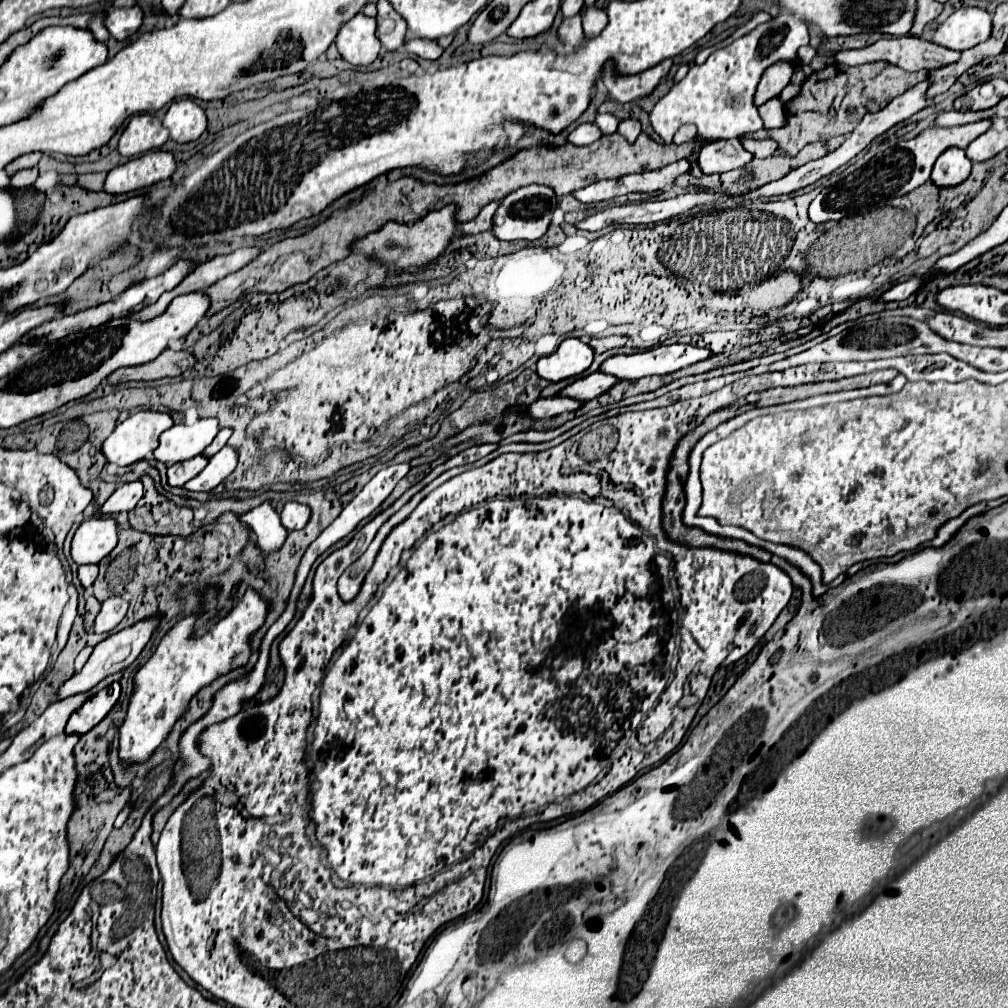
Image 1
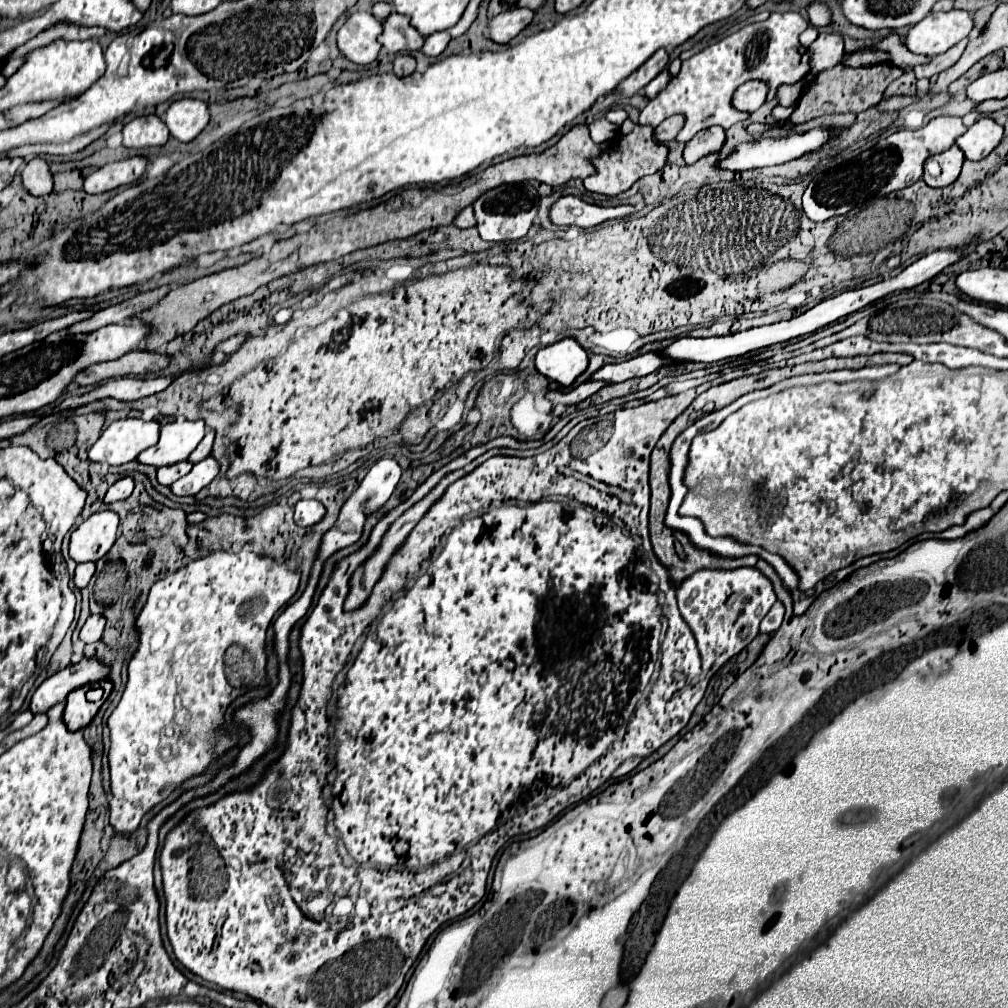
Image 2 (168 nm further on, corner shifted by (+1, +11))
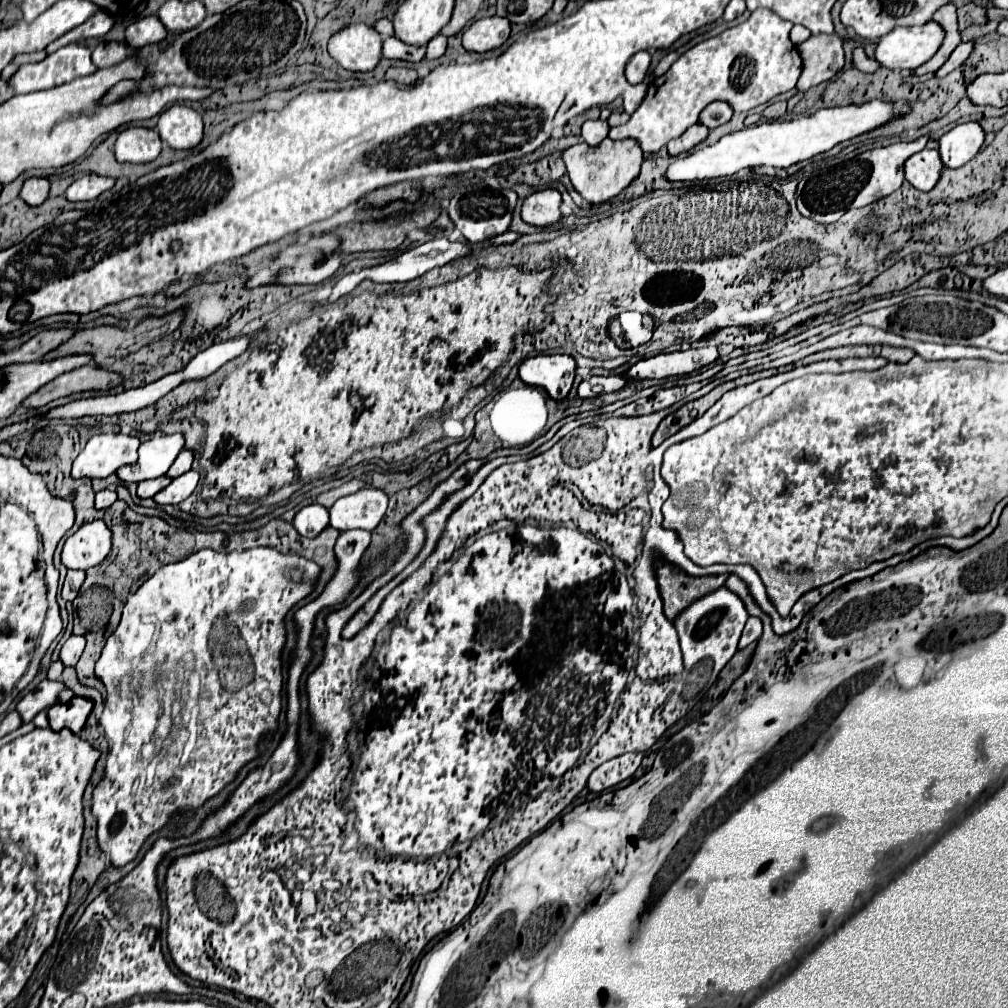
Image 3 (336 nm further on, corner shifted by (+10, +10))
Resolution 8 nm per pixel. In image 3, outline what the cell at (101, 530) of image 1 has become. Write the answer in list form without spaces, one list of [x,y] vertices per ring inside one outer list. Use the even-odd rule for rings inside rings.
[[[92,521],[70,535],[62,549],[62,565],[66,569],[90,569],[100,565],[110,553],[112,533],[104,521]]]

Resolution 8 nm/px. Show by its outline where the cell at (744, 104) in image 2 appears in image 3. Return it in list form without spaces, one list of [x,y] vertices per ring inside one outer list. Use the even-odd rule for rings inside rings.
[[[714,101],[714,103],[710,103],[710,105],[700,113],[698,123],[706,125],[708,129],[714,129],[714,127],[720,127],[720,125],[728,123],[728,121],[730,121],[730,117],[732,117],[730,107],[726,107],[724,103]]]

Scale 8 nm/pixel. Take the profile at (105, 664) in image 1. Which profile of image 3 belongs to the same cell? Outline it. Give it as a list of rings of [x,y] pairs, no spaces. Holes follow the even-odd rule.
[[[44,679],[44,681],[38,683],[38,687],[36,687],[34,691],[26,693],[26,695],[18,701],[18,705],[16,705],[16,709],[18,709],[20,717],[24,719],[24,723],[32,721],[36,713],[52,707],[52,705],[58,701],[56,695],[58,695],[62,689],[64,689],[62,683]]]

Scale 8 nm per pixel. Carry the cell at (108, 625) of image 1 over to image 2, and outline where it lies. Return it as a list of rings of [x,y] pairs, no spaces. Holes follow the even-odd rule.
[[[91,614],[91,616],[87,618],[87,622],[83,624],[79,638],[81,638],[85,644],[89,644],[89,642],[97,642],[97,640],[101,638],[101,634],[103,634],[105,622],[107,622],[107,620],[105,620],[103,614]]]

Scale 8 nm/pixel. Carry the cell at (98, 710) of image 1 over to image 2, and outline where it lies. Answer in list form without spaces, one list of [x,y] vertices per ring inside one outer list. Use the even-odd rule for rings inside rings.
[[[81,686],[79,690],[73,690],[67,696],[63,720],[65,720],[67,730],[71,730],[71,732],[85,728],[93,720],[93,716],[97,714],[97,710],[101,708],[101,702],[89,702],[85,698],[87,690],[89,690],[89,686]]]

